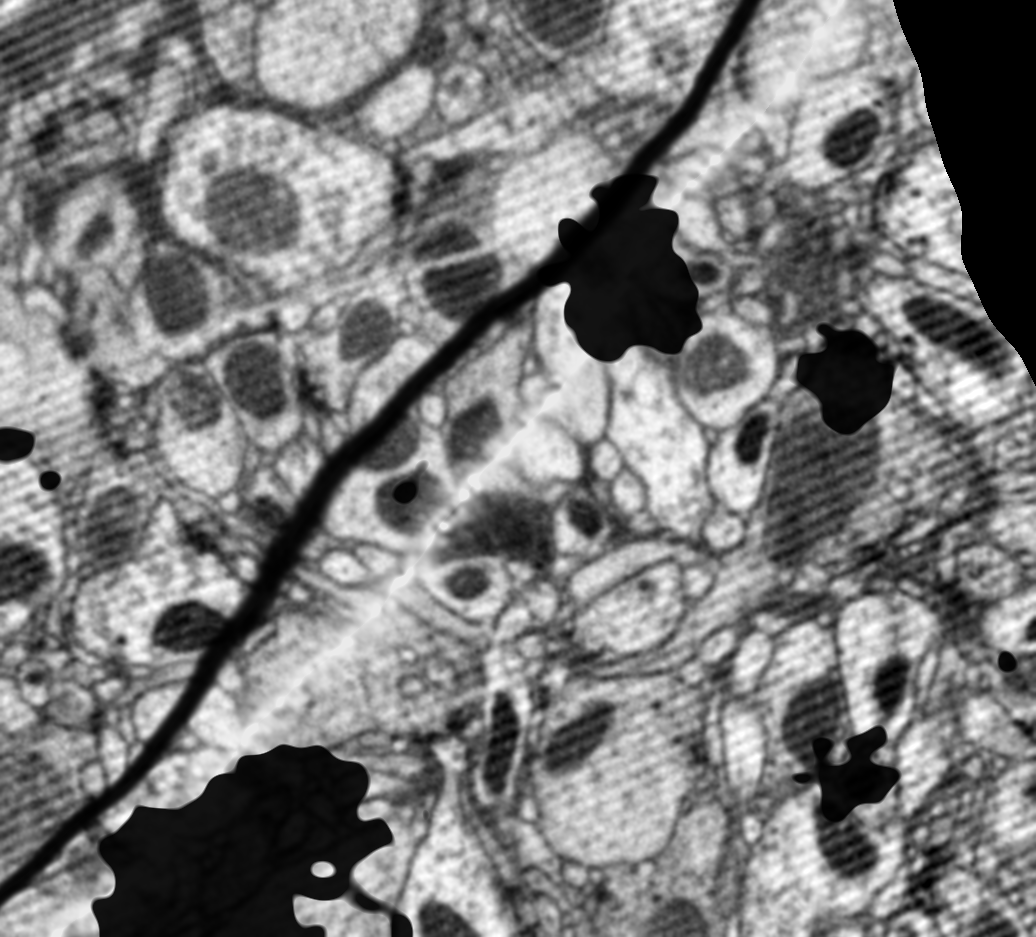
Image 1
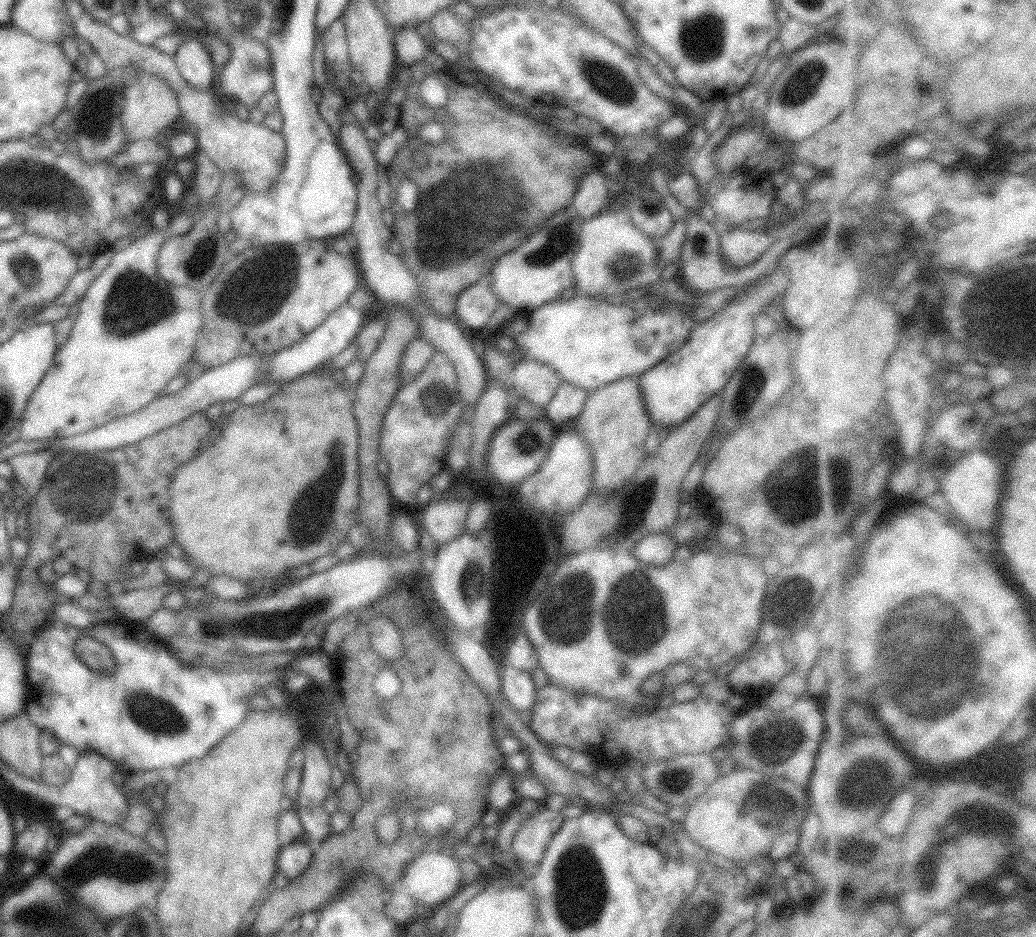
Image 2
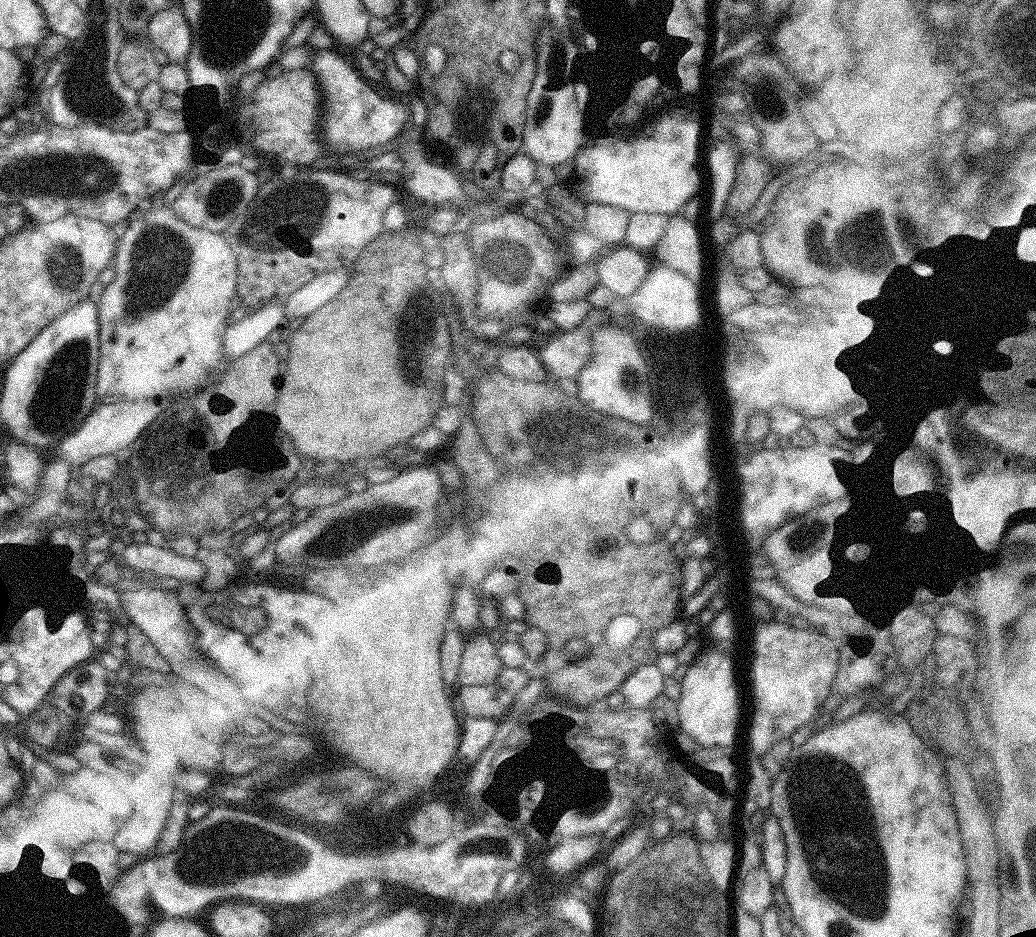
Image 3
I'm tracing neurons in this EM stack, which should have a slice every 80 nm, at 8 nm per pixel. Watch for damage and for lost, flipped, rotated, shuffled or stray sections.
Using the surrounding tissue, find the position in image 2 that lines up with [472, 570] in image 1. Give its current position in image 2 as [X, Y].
[481, 585]

